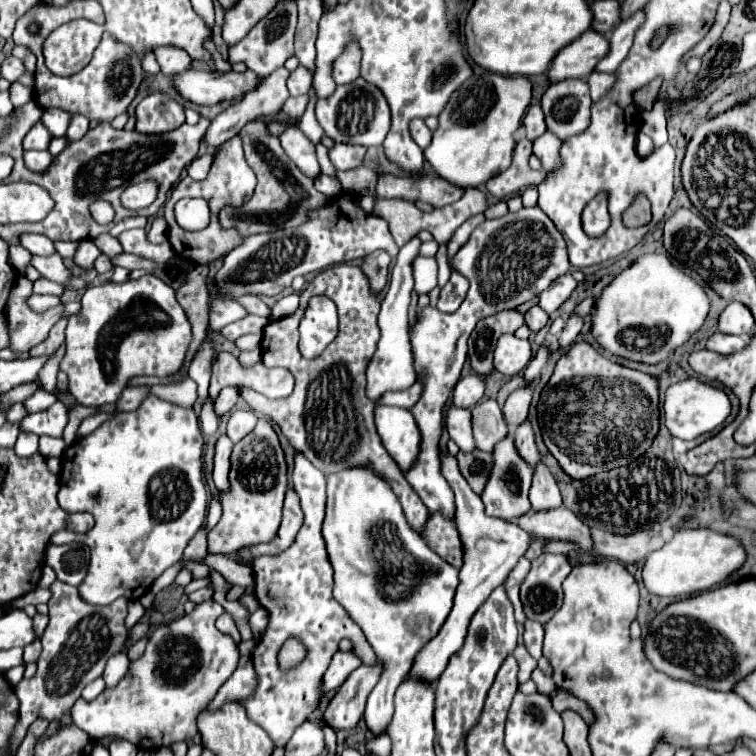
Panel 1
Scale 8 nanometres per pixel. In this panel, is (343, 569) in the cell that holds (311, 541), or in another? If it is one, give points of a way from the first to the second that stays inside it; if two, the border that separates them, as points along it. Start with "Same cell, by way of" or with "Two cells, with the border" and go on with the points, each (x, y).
Two cells, with the border (327, 475), (327, 504), (322, 526), (322, 536), (325, 540), (329, 561), (333, 566), (333, 595), (352, 617), (352, 620), (360, 625), (369, 645)

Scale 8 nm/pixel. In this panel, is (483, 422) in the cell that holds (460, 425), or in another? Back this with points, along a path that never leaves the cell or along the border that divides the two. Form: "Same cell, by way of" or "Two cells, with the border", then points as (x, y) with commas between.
Two cells, with the border (471, 409), (473, 437), (475, 437), (477, 449)

